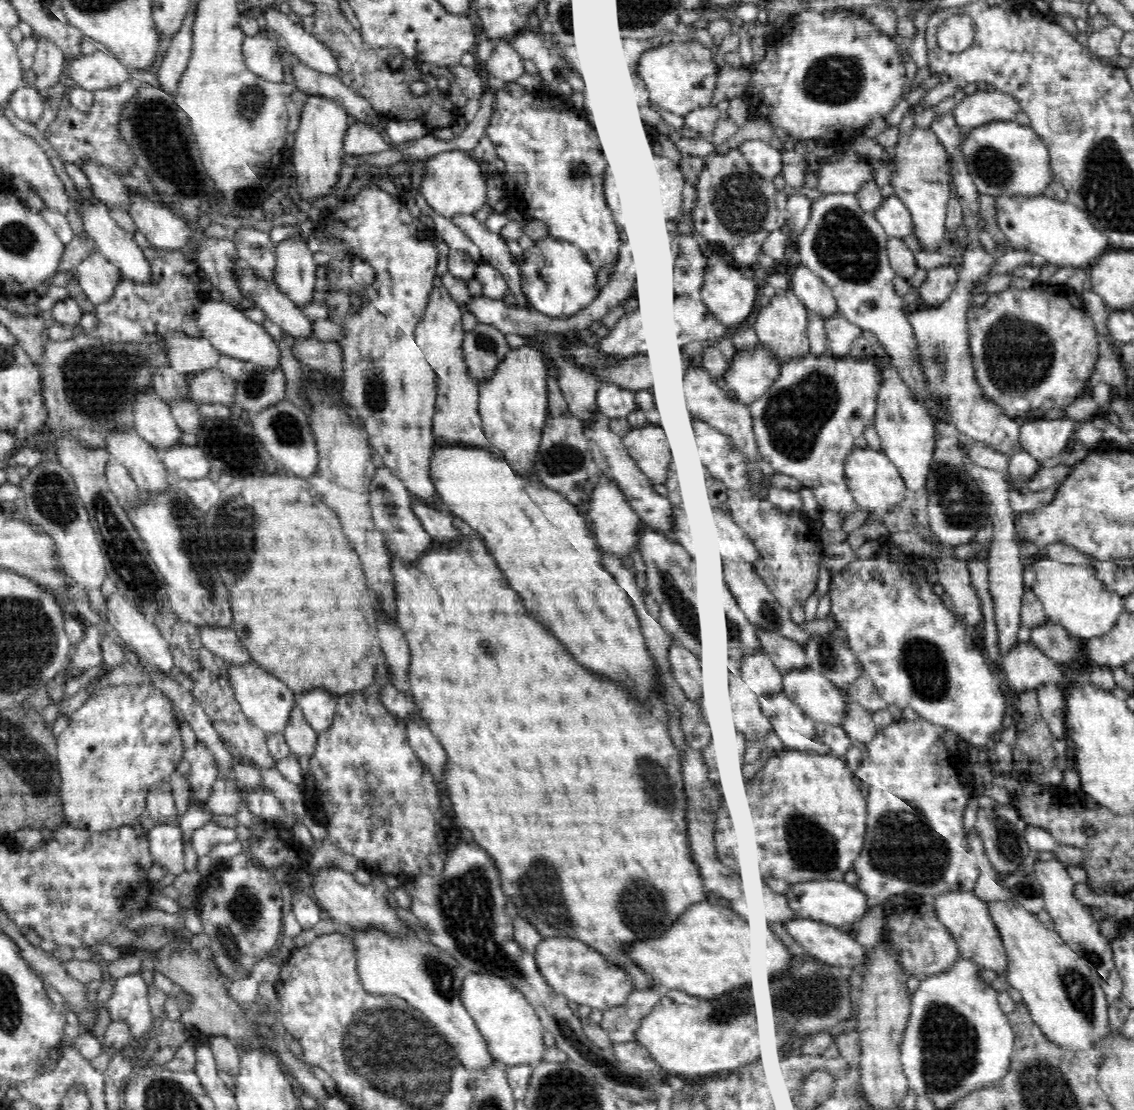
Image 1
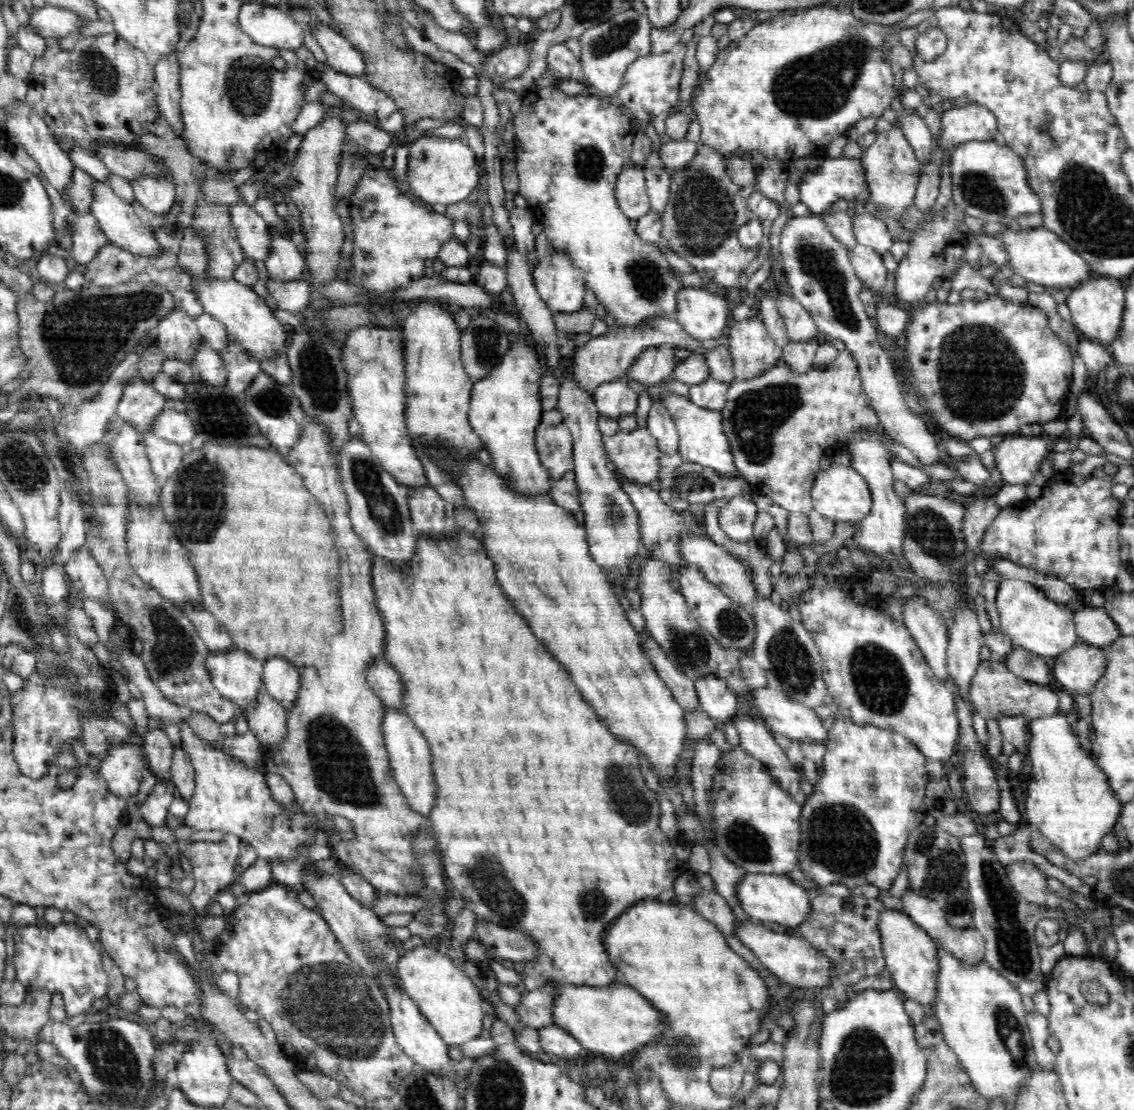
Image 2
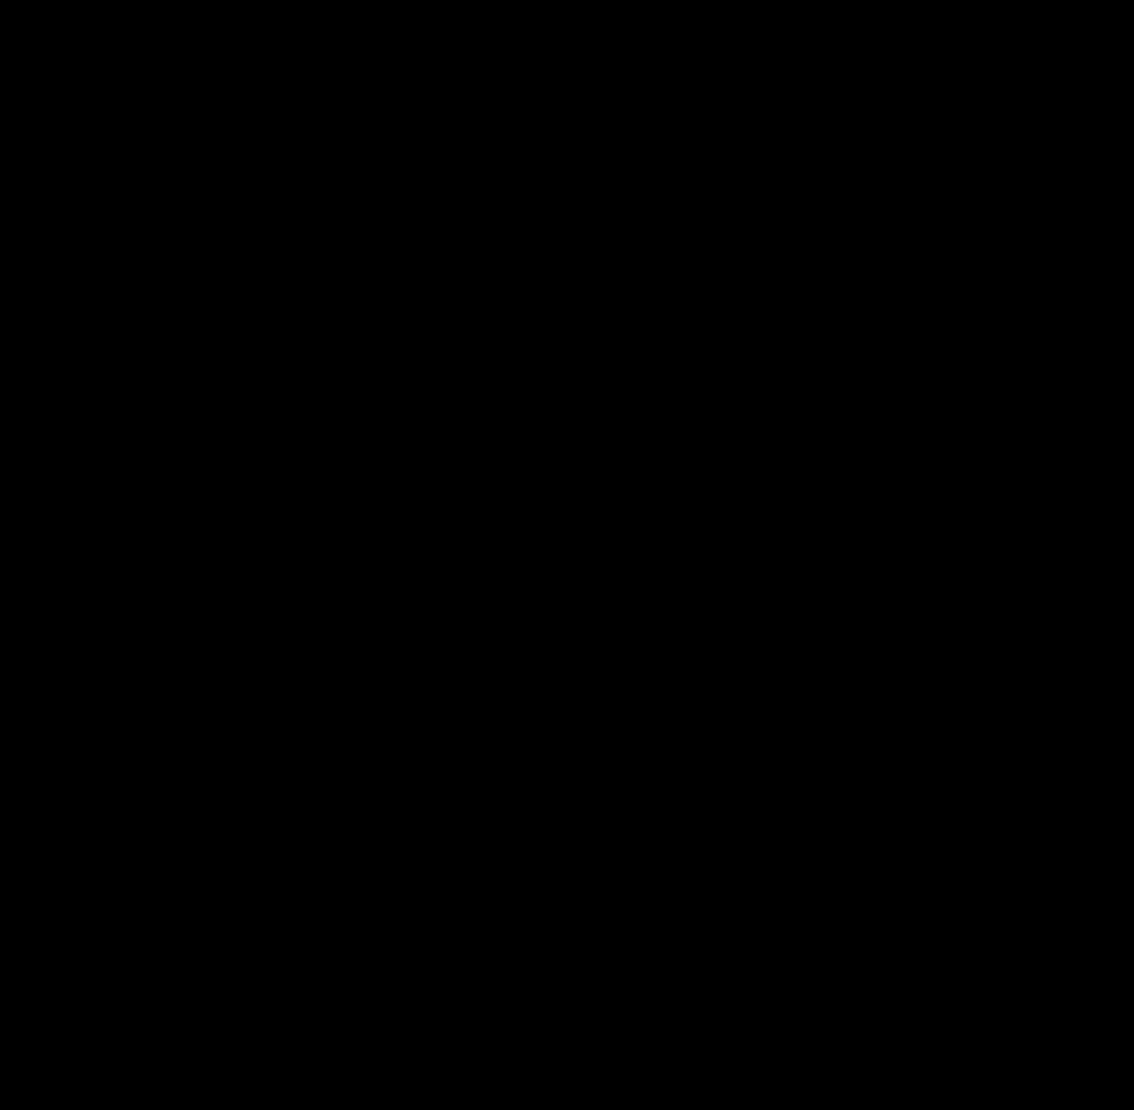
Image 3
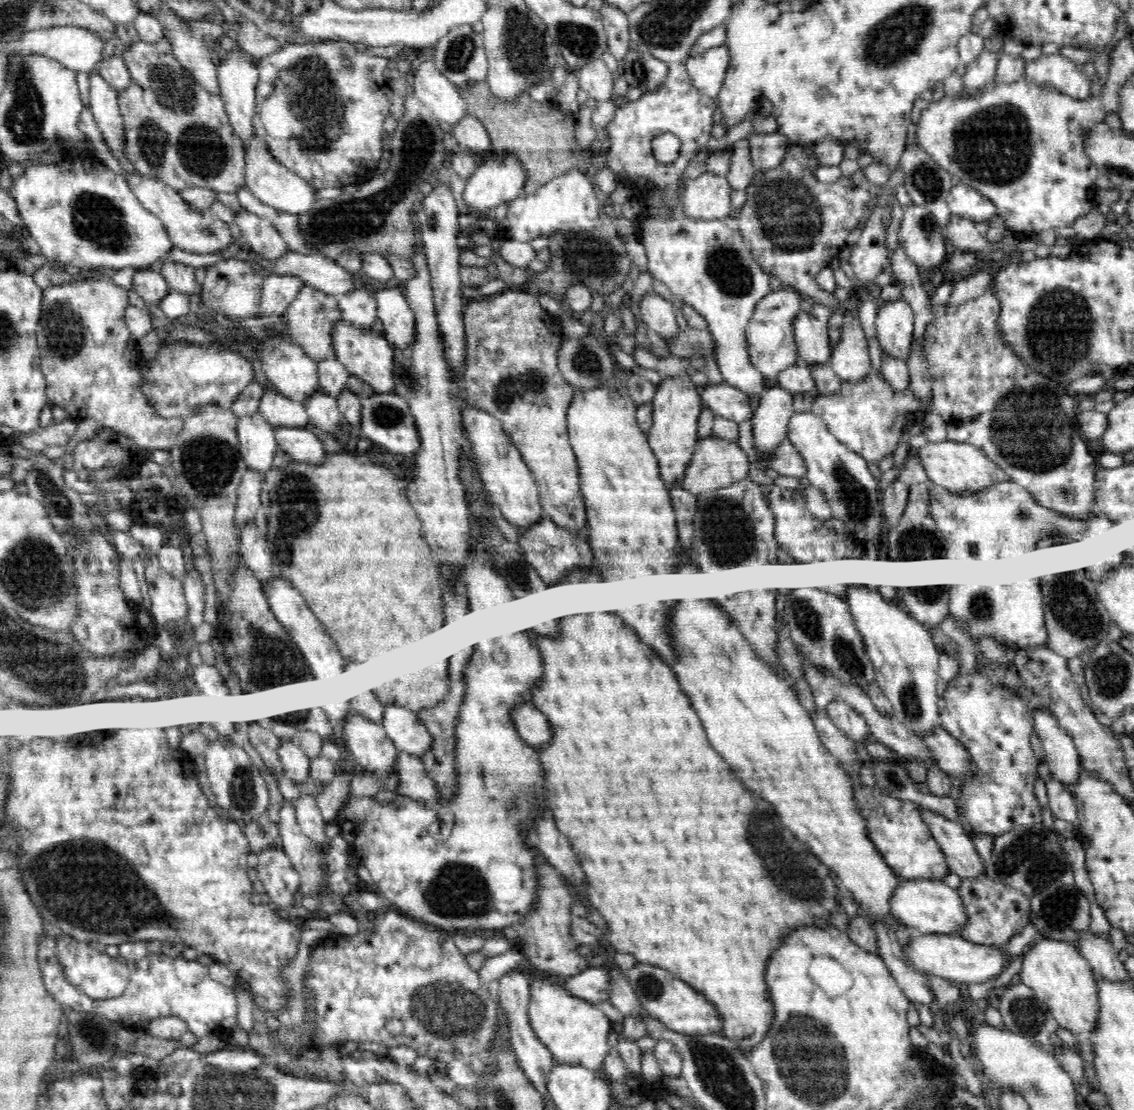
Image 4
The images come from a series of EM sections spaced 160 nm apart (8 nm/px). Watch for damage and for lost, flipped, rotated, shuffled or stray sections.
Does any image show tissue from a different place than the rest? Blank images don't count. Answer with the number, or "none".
none

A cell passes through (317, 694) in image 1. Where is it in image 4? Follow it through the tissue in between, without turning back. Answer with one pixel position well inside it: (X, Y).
(403, 727)

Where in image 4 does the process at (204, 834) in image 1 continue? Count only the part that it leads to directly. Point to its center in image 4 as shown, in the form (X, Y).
(280, 877)

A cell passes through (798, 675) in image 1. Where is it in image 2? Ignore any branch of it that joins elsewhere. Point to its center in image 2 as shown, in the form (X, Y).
(783, 716)

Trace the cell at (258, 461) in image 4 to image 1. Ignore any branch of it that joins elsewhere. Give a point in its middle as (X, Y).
(153, 421)

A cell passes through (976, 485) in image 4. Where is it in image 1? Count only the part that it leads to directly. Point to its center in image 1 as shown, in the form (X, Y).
(877, 484)

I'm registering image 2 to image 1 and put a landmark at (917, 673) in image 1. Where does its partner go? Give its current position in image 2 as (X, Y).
(868, 687)

